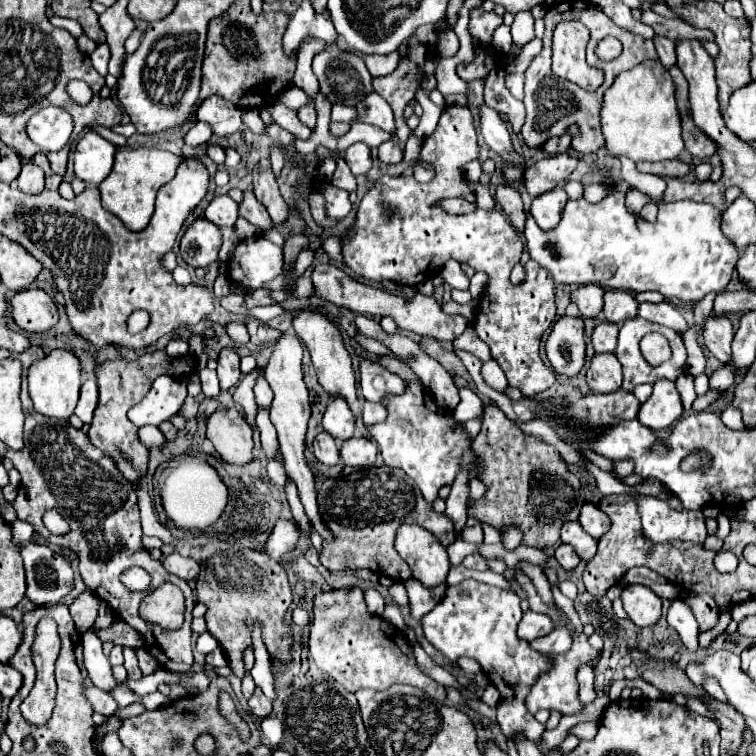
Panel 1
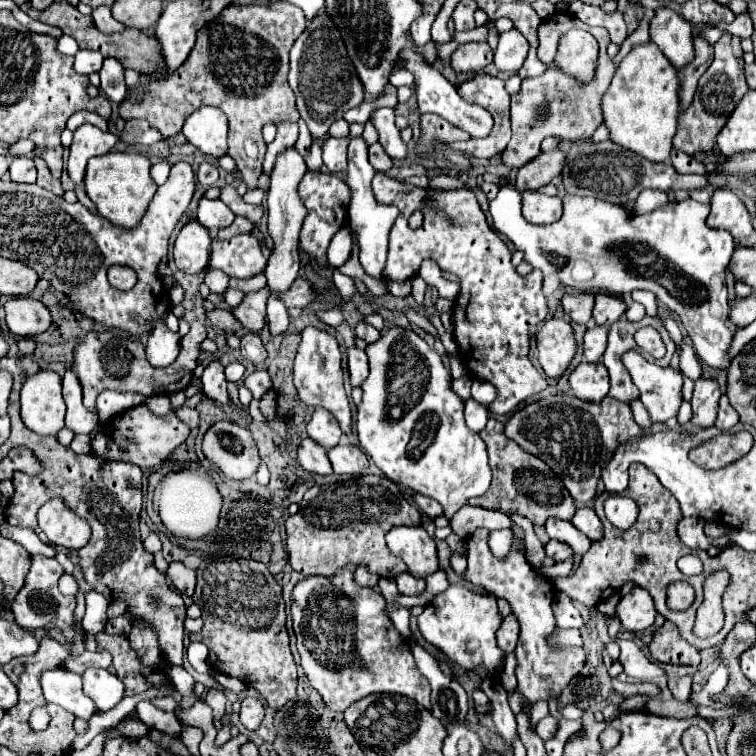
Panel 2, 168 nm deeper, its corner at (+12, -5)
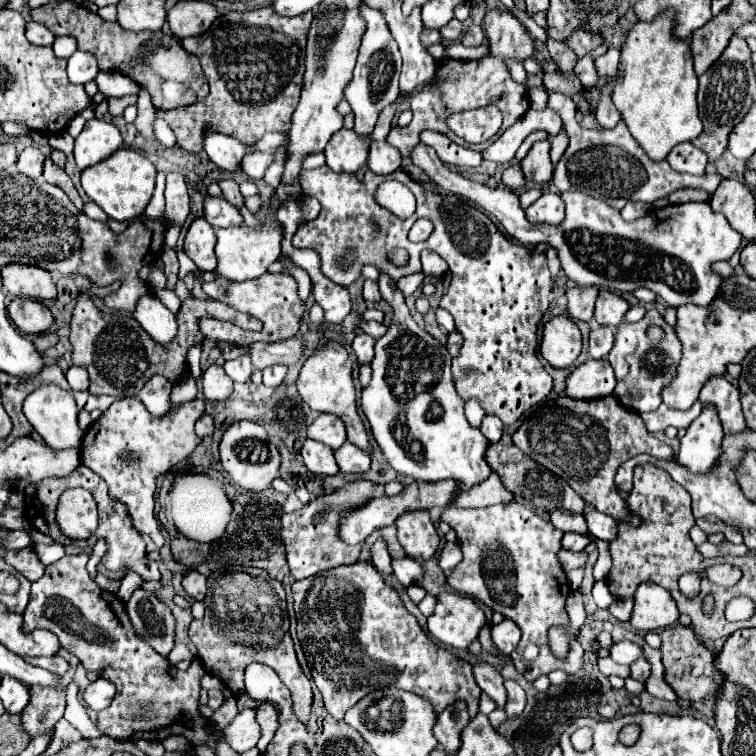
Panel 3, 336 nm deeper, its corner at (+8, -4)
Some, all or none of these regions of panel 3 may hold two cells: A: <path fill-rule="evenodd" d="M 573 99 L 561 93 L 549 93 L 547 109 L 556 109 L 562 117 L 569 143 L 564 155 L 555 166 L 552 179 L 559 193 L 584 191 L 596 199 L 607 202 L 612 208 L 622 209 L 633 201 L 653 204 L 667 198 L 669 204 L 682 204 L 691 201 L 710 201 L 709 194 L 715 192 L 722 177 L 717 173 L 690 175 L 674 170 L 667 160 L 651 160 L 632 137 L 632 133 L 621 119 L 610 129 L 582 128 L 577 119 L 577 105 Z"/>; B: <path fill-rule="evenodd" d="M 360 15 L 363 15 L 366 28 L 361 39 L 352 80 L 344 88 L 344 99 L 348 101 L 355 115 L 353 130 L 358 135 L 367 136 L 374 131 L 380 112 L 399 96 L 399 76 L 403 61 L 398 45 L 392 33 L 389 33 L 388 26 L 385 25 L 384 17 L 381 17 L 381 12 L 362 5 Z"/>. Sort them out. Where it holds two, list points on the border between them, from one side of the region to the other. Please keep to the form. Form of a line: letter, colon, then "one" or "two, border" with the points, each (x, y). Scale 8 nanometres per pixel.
A: two, border (709, 193), (699, 187), (689, 186), (676, 189), (666, 197)
B: one

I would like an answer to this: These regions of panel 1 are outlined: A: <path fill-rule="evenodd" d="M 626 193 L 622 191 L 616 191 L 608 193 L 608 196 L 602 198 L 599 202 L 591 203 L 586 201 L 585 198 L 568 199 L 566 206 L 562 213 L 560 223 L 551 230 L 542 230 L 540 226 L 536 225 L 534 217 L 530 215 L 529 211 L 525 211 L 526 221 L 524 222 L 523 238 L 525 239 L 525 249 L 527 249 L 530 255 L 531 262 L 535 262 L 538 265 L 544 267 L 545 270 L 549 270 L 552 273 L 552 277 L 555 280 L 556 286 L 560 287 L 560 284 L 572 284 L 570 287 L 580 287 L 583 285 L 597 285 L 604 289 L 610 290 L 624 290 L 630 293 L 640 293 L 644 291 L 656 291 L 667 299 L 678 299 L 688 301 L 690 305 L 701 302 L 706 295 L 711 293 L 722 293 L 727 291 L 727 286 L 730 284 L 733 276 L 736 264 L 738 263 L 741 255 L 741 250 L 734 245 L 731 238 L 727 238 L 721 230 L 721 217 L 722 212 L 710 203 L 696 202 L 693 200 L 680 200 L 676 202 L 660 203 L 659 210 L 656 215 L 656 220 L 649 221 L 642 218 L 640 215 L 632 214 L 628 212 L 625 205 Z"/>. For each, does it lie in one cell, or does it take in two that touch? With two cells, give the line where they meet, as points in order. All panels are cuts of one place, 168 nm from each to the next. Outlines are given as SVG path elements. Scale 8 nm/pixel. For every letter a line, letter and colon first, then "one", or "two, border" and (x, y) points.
A: one

